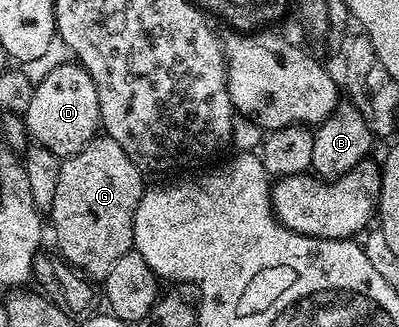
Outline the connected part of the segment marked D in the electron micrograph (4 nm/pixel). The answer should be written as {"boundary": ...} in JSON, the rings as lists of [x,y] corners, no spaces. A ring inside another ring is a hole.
{"boundary":[[[79,62],[61,63],[33,86],[30,105],[24,110],[23,118],[29,136],[60,160],[78,153],[89,141],[97,138],[101,130],[98,93],[92,83],[92,74]]]}

